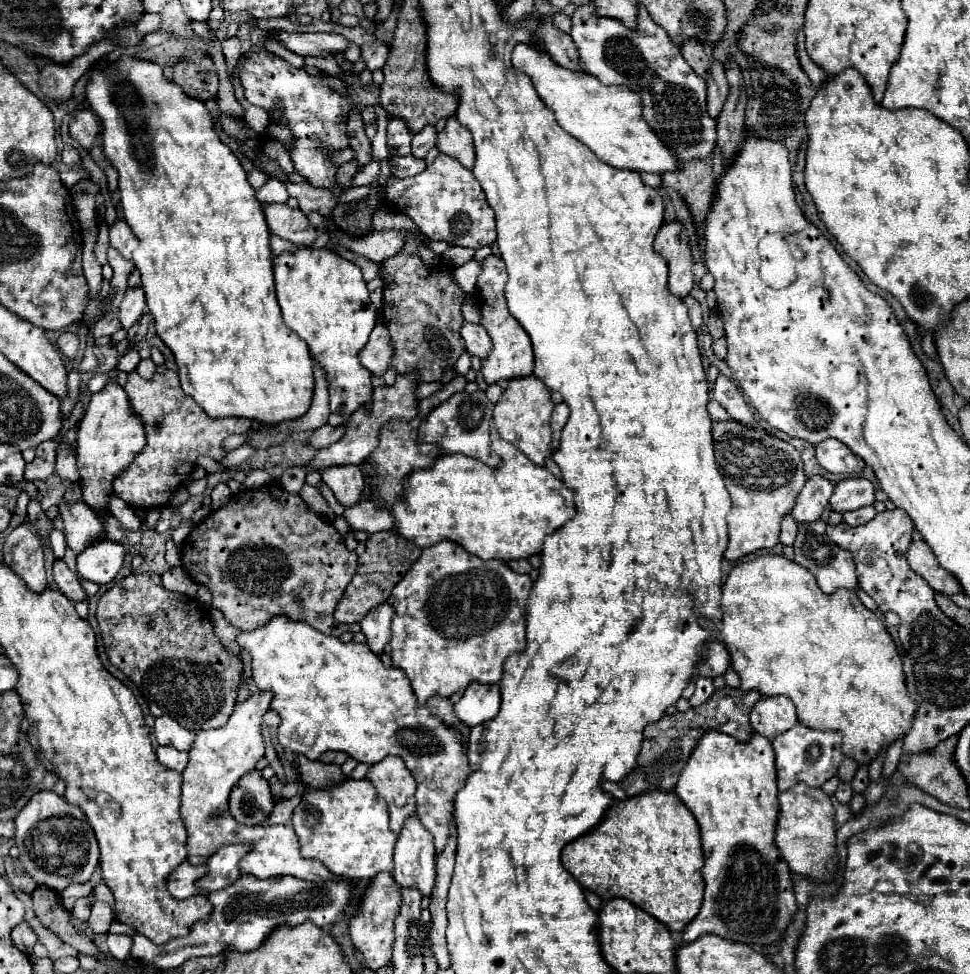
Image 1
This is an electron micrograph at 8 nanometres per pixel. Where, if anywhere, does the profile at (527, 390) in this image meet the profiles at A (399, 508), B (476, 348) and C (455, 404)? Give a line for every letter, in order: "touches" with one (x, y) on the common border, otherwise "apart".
A: touches (521, 450)
B: apart
C: touches (492, 416)

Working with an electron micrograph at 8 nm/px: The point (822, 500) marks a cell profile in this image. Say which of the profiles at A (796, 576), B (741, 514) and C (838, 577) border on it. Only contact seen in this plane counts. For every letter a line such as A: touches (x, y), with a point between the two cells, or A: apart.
A: apart
B: touches (798, 492)
C: touches (809, 521)

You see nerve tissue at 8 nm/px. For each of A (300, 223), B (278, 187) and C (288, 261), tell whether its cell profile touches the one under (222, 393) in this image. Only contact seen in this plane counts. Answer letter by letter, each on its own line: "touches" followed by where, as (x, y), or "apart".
A: touches (266, 219)
B: touches (257, 197)
C: touches (282, 314)

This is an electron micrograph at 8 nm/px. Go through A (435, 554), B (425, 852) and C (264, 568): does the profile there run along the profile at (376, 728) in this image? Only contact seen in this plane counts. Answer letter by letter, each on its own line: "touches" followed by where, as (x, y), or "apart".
A: touches (409, 684)
B: touches (427, 830)
C: touches (292, 619)

